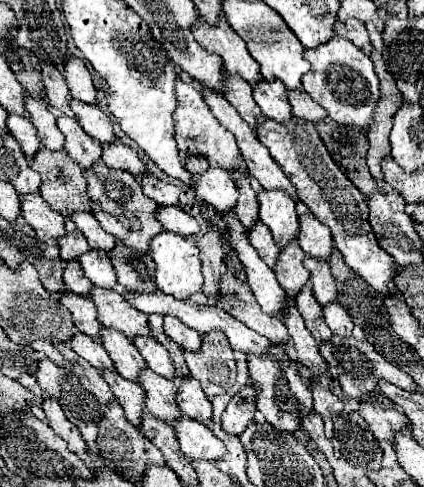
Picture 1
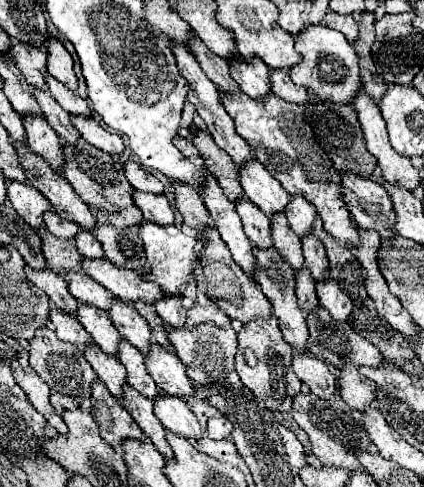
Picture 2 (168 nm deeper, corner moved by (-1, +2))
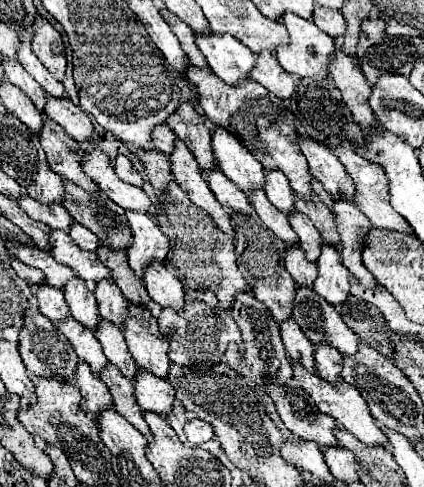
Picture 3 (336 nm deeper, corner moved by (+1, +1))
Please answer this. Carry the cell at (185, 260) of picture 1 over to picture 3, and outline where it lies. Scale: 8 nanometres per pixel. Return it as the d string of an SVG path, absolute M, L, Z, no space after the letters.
M126 211L126 219L132 231L132 245L128 247L128 263L138 277L144 275L144 267L154 257L164 261L168 253L168 239L158 229L158 225L148 217L148 213Z

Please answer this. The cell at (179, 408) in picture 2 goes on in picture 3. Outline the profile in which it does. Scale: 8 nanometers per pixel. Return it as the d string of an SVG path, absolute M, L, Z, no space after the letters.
M138 369L134 375L134 397L142 411L154 411L162 417L168 415L174 401L174 387L150 371Z

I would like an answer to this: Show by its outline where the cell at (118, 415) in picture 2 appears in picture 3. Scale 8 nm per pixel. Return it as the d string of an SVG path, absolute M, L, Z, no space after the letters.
M78 363L78 367L76 367L76 381L78 381L78 387L80 387L80 395L82 395L80 409L86 415L92 413L94 419L96 419L98 413L104 407L112 405L112 395L108 391L108 387L96 375L92 375L88 363Z

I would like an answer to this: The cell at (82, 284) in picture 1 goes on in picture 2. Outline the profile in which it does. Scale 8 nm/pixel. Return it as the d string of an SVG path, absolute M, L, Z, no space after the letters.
M46 228L38 230L42 238L42 252L46 256L48 266L56 274L66 274L66 272L82 272L82 258L76 252L76 246L72 240L62 240L52 236Z

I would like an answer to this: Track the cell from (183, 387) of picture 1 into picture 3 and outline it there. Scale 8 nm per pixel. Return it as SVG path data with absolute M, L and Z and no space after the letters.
M128 305L128 319L124 321L122 333L138 367L152 371L158 377L168 375L168 339L160 333L156 317L146 305Z

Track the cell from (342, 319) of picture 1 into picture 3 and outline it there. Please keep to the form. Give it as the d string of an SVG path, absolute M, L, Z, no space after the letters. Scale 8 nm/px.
M322 243L322 253L316 265L318 265L318 277L314 281L314 291L334 307L340 307L340 303L344 303L348 297L350 273L342 265L338 251L332 245Z

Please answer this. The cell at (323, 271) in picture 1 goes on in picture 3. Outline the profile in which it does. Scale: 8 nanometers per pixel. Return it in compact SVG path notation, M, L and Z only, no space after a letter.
M292 211L292 215L288 215L288 221L300 237L300 247L306 253L306 259L316 261L318 255L320 255L322 239L320 239L320 233L316 231L316 227L312 225L312 221L300 211Z

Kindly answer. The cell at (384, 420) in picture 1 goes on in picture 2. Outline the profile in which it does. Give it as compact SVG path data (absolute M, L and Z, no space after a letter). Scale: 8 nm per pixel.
M346 364L340 370L338 380L342 386L341 397L352 410L362 412L374 402L375 390L378 390L378 386L374 386L374 382L364 378L354 364Z

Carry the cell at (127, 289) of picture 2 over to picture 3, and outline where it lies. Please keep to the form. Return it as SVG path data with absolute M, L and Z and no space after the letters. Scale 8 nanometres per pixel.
M50 229L48 243L50 243L50 253L54 255L54 259L58 263L64 263L72 271L76 271L78 277L82 277L86 281L112 279L110 269L104 263L100 263L96 253L88 253L88 251L82 251L80 247L76 247L68 233Z

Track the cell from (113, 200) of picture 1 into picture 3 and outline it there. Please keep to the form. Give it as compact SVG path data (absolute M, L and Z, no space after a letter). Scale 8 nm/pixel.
M46 119L42 133L38 131L36 135L46 153L48 165L54 173L58 173L66 181L84 187L90 193L98 191L96 183L80 169L80 155L84 155L84 151L78 147L78 143L72 137L66 135L66 131L58 123Z

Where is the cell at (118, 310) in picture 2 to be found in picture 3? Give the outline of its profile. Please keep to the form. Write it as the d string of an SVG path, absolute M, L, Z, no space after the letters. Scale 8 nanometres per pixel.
M100 279L100 283L96 283L96 303L98 303L98 311L102 319L108 319L116 325L122 325L128 313L128 301L122 295L122 291L118 289L118 285L110 279Z

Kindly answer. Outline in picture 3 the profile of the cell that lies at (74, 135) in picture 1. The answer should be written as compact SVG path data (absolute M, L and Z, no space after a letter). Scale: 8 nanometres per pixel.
M2 57L2 65L4 65L4 75L8 75L8 81L14 83L16 87L20 87L30 99L32 103L42 111L44 105L46 105L46 99L44 99L44 89L34 81L34 77L30 77L24 67L18 63L18 59L4 59Z

